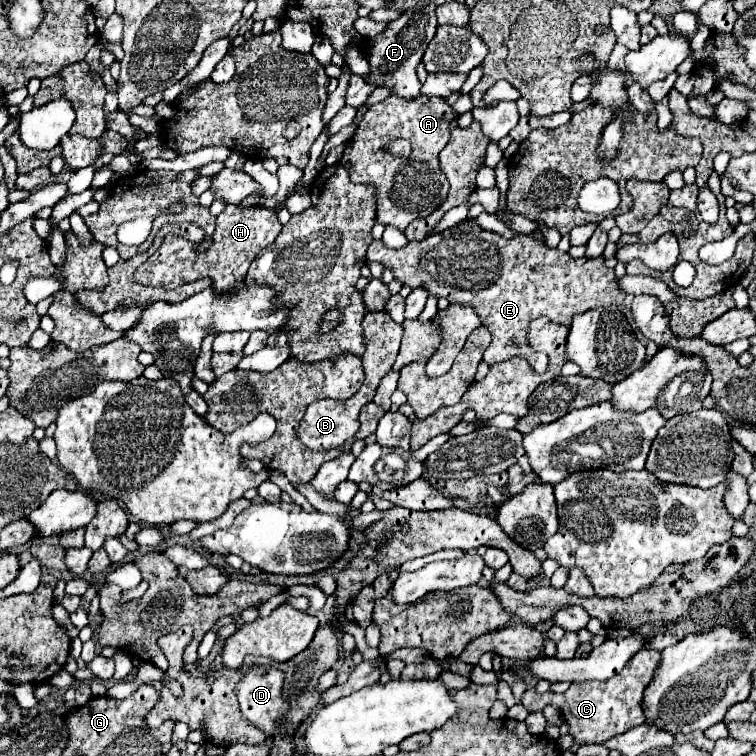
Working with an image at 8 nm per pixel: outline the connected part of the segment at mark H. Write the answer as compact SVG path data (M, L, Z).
M226 205L226 209L216 217L216 229L214 229L214 241L208 251L198 251L195 243L181 236L166 235L160 249L150 257L142 267L136 269L134 279L144 287L164 287L164 289L176 289L178 285L184 285L188 281L196 281L200 277L210 277L212 287L220 293L232 289L236 283L242 283L246 277L246 271L250 263L256 259L256 255L268 247L278 233L282 231L282 225L274 211L264 209L260 205L256 207L238 207L238 205Z

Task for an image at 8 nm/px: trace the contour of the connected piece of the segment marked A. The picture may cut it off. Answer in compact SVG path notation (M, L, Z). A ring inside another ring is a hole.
M392 95L386 101L380 101L380 103L374 103L368 107L364 119L360 121L356 135L346 145L340 165L344 165L348 169L348 177L352 183L372 185L378 191L376 193L376 207L378 207L376 219L382 225L394 225L400 231L404 231L414 219L428 217L432 211L436 211L444 203L444 199L448 195L448 179L444 177L444 173L440 169L438 155L446 147L446 143L450 139L450 131L456 127L456 121L458 121L458 113L454 113L452 105L448 105L442 97L420 95L418 99L406 101L402 97ZM394 139L408 139L412 143L410 157L394 157L392 153L386 153L386 147Z

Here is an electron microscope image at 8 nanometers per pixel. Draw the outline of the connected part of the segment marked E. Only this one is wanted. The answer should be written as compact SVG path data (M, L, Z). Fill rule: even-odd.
M462 221L450 229L434 233L432 237L420 243L408 243L400 249L388 249L384 243L372 241L368 247L368 261L378 261L384 267L390 267L404 285L426 287L436 297L446 297L450 303L464 303L476 309L482 319L482 325L492 333L492 343L484 353L484 361L494 365L512 357L530 359L532 349L526 343L528 323L536 317L548 317L554 323L570 325L576 313L584 313L602 305L622 305L624 293L616 285L614 269L604 267L604 259L572 259L568 253L538 245L528 235L516 235L514 239L504 239L498 233L484 231L476 221Z

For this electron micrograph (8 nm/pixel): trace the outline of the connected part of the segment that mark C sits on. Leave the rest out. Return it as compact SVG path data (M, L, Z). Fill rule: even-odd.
M642 649L636 653L630 663L618 673L616 677L608 681L584 681L584 683L572 683L566 693L538 693L536 689L526 689L520 703L532 713L542 711L546 705L556 705L562 711L564 721L570 725L570 735L576 743L604 743L606 739L612 739L620 733L626 733L646 721L644 709L642 709L642 697L644 689L650 685L656 667L660 665L660 651Z

